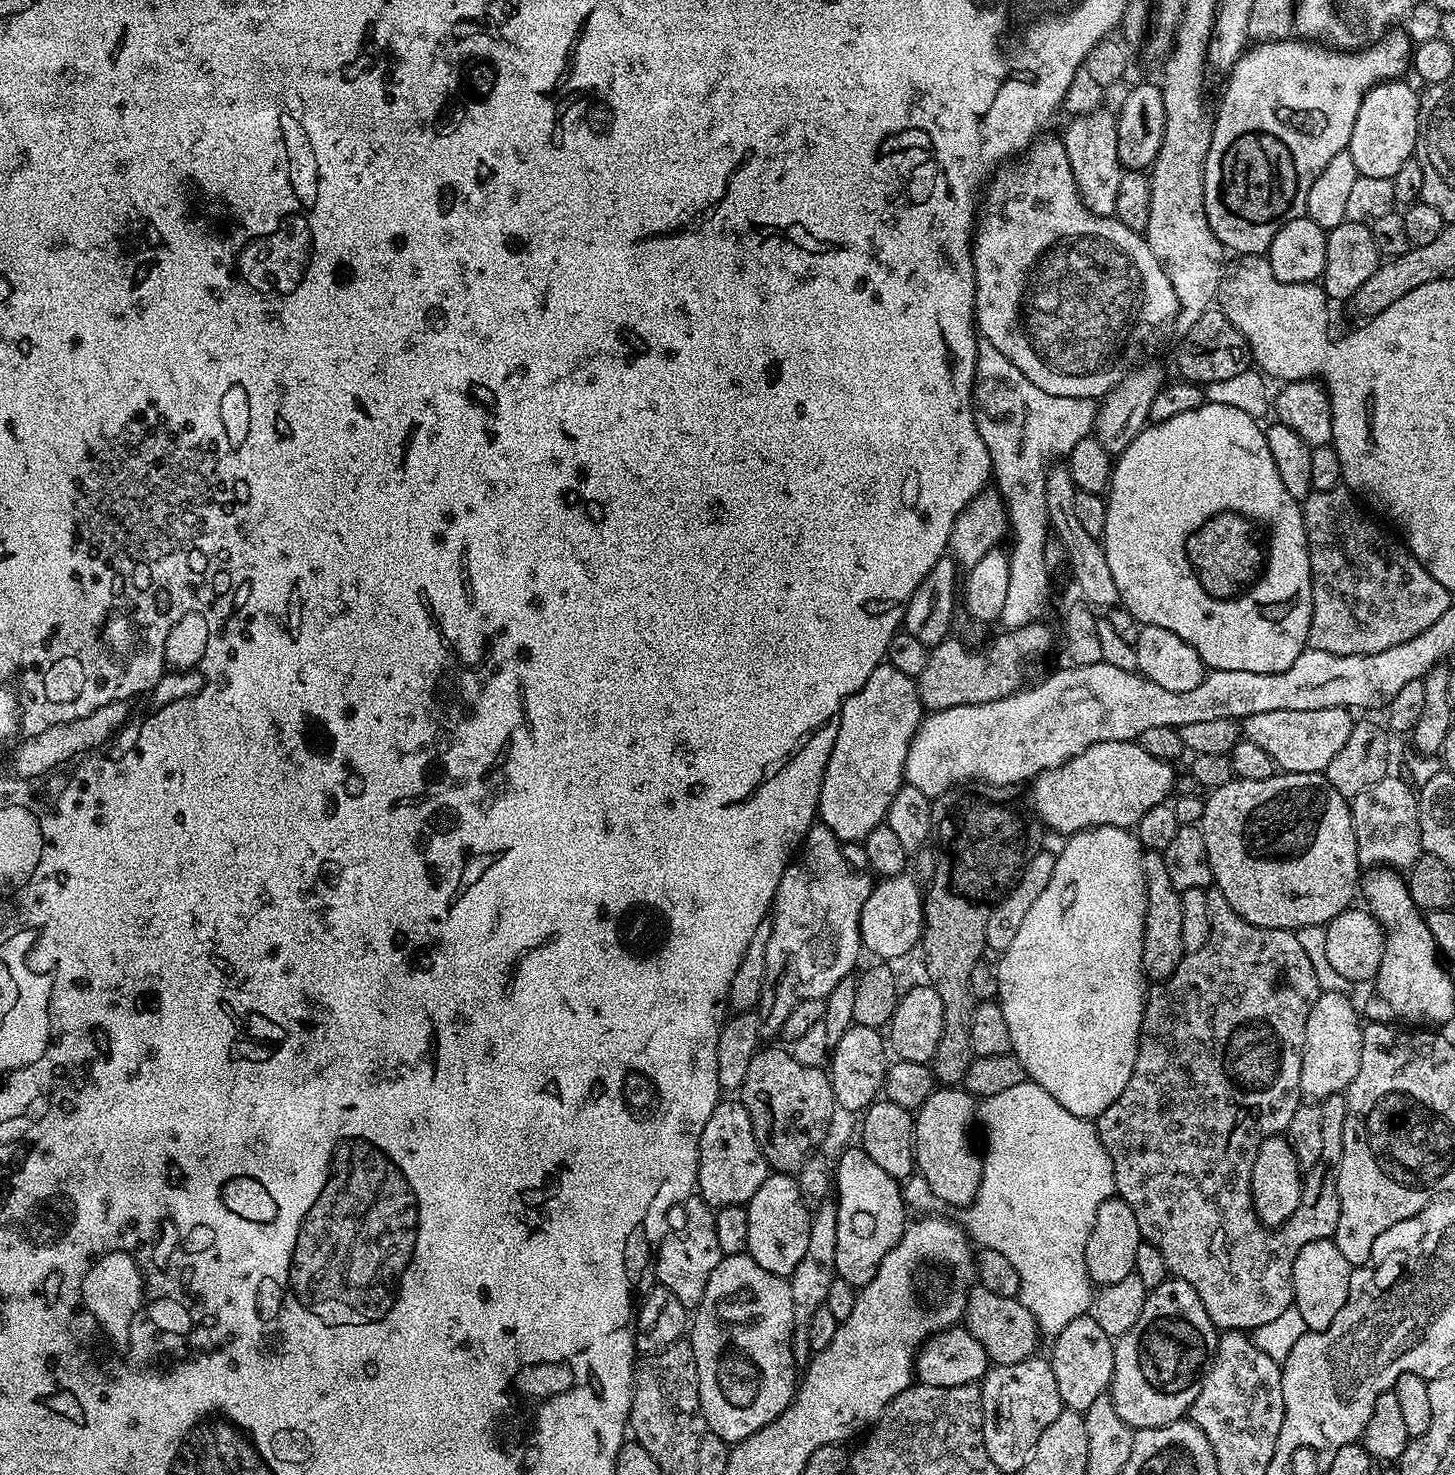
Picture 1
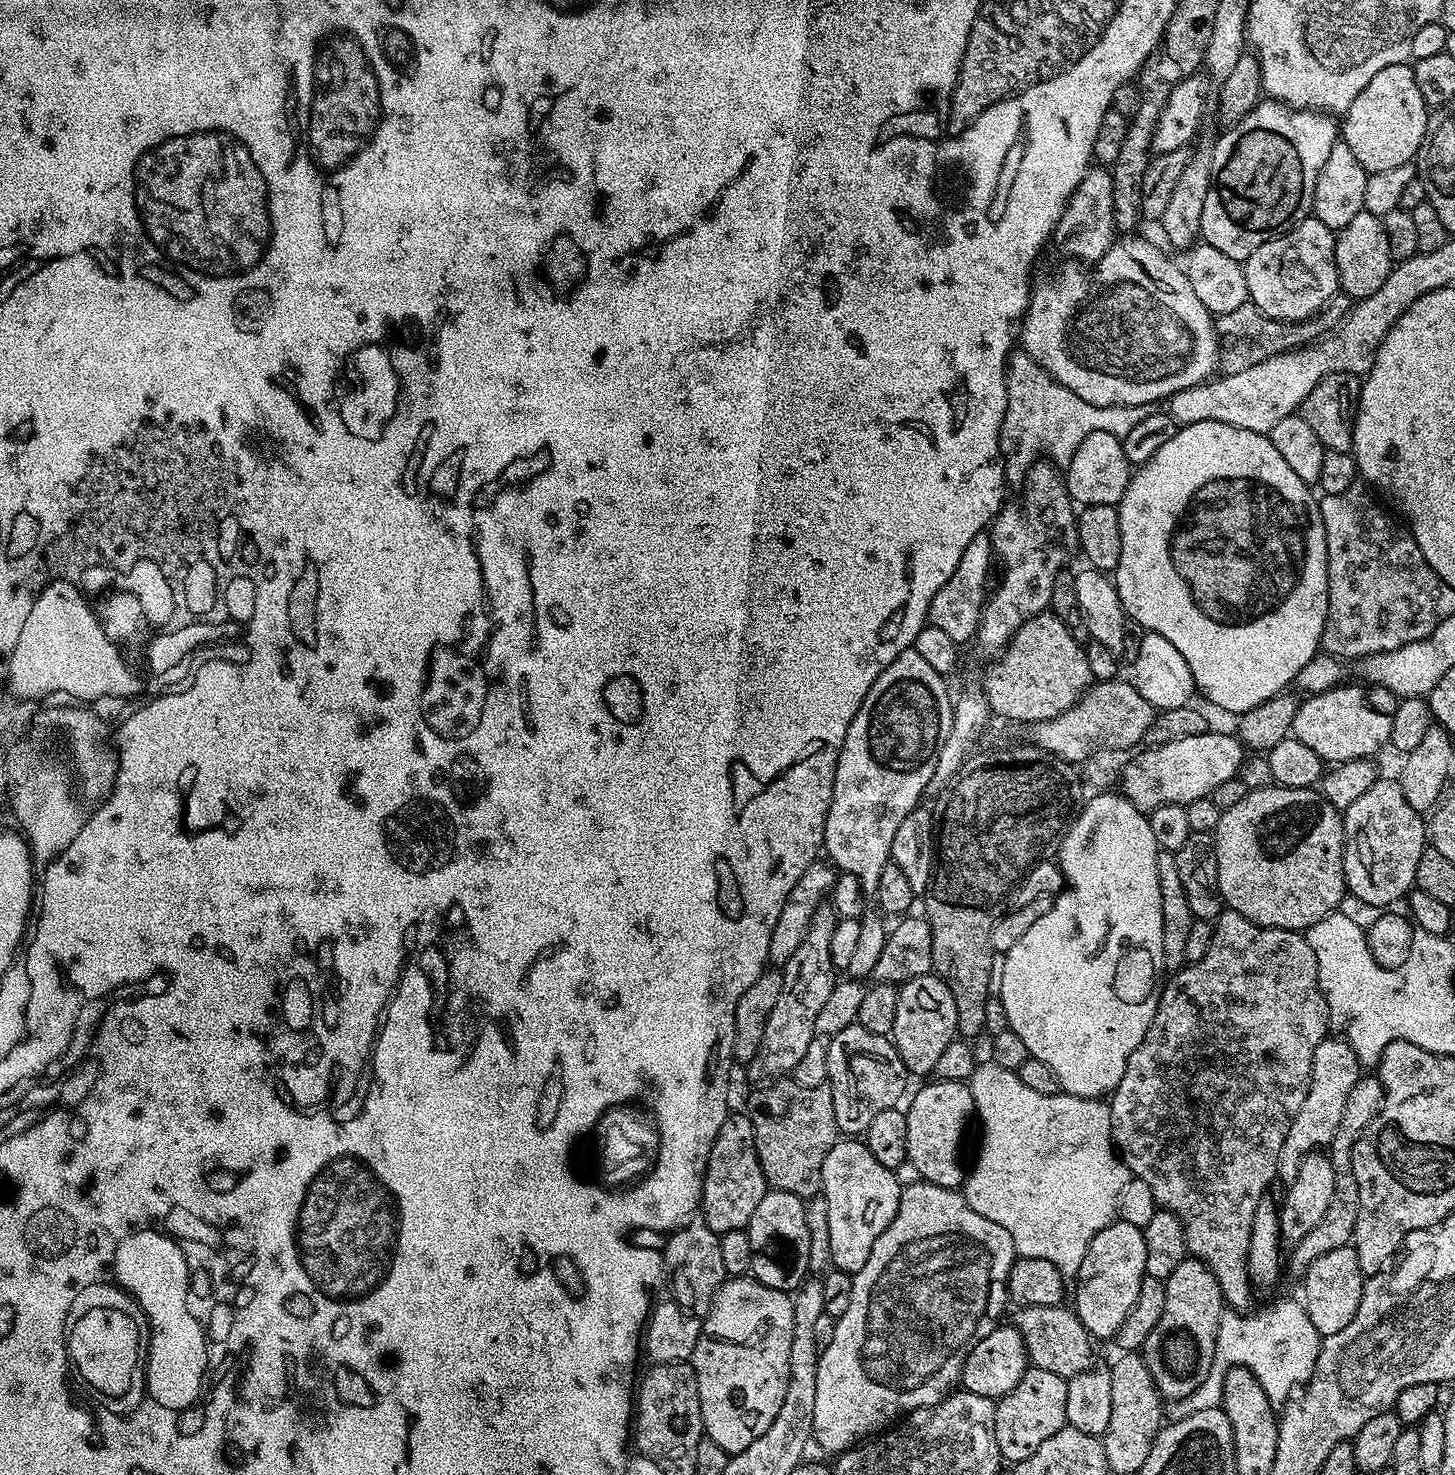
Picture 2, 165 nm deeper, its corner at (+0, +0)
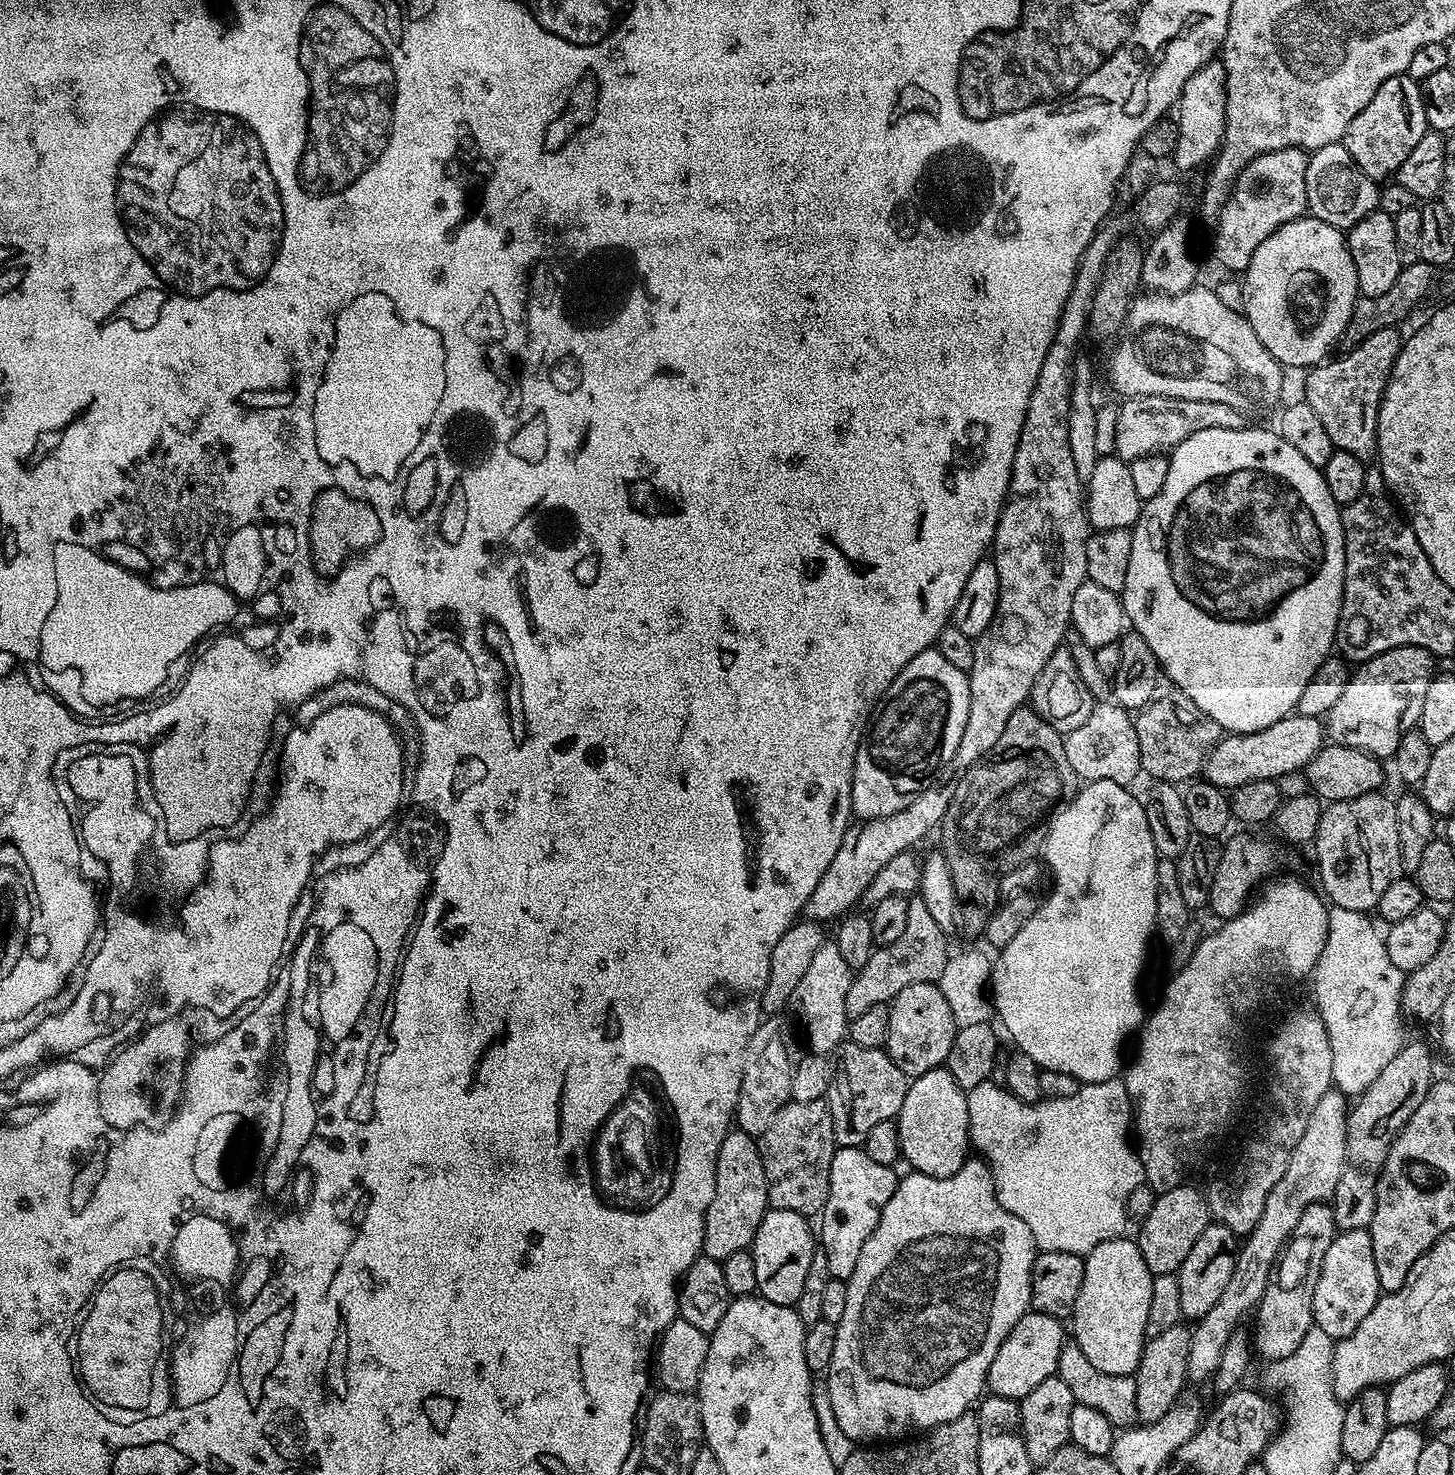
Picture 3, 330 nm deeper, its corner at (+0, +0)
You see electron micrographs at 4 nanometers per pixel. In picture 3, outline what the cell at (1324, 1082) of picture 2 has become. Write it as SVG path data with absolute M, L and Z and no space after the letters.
M1339 1090L1324 1092L1322 1098L1318 1098L1318 1106L1314 1106L1314 1114L1310 1114L1310 1122L1306 1122L1306 1134L1298 1138L1298 1146L1294 1146L1282 1178L1278 1178L1274 1190L1270 1190L1270 1198L1266 1198L1266 1206L1262 1206L1262 1218L1258 1218L1258 1226L1254 1226L1254 1230L1239 1245L1234 1274L1226 1285L1226 1291L1218 1298L1218 1302L1214 1302L1214 1310L1195 1321L1191 1329L1189 1381L1212 1380L1226 1342L1245 1323L1244 1315L1247 1312L1249 1315L1260 1303L1269 1280L1273 1279L1280 1251L1287 1244L1294 1226L1298 1226L1298 1218L1302 1218L1306 1206L1331 1201L1337 1195L1346 1162L1349 1123L1349 1097Z

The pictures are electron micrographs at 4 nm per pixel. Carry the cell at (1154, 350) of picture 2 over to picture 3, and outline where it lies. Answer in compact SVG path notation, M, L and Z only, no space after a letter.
M1200 287L1187 288L1177 296L1137 295L1128 311L1126 331L1115 341L1116 349L1108 360L1108 380L1113 390L1121 392L1124 398L1165 396L1216 402L1243 414L1270 407L1284 388L1285 369L1272 357L1270 350L1258 342L1258 334L1254 334L1254 326L1250 326L1243 311L1236 309L1235 312L1218 293Z

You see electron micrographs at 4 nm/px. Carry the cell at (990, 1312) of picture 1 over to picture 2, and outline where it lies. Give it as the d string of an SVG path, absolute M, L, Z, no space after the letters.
M1059 1304L1030 1306L1020 1308L1017 1313L1014 1327L1022 1334L1031 1367L1050 1370L1050 1374L1058 1374L1065 1378L1077 1376L1093 1367L1093 1337L1088 1335L1086 1326L1082 1326L1071 1307Z

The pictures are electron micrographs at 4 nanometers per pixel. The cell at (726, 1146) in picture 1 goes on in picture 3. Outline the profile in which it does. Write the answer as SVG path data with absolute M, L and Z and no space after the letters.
M729 1130L718 1150L714 1198L706 1214L703 1255L723 1262L730 1254L751 1249L754 1234L768 1206L768 1183L762 1166L757 1137L739 1130Z

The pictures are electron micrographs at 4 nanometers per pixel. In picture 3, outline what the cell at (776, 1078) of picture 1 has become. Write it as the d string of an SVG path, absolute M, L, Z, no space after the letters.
M791 1099L782 1106L782 1110L778 1110L778 1114L774 1114L774 1122L766 1126L766 1130L758 1138L758 1143L762 1166L766 1170L769 1208L794 1210L794 1214L802 1214L806 1218L819 1217L830 1194L830 1162L838 1147L831 1107L824 1100L798 1102Z

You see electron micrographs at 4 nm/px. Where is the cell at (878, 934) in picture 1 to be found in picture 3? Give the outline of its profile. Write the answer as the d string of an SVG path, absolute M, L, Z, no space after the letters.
M826 942L814 954L806 975L796 987L794 1008L800 1011L800 1020L804 1023L804 1036L813 1053L832 1054L845 1043L849 1026L846 1014L846 990L850 990L853 973L849 972L842 954L835 942Z

